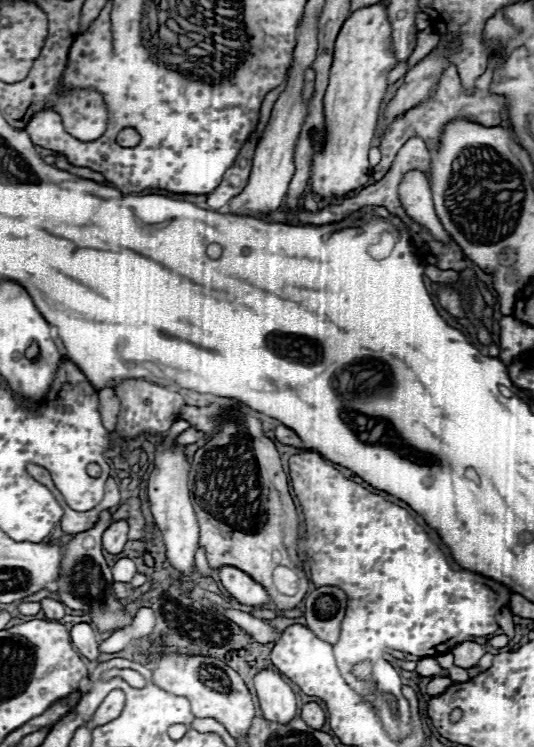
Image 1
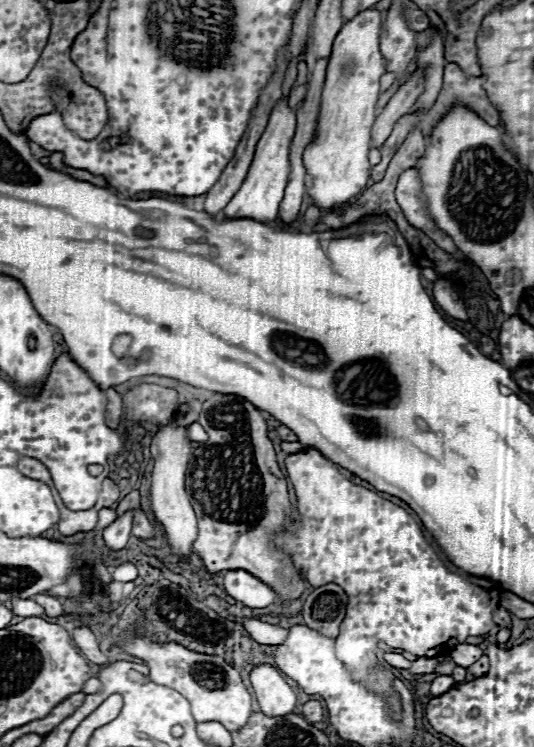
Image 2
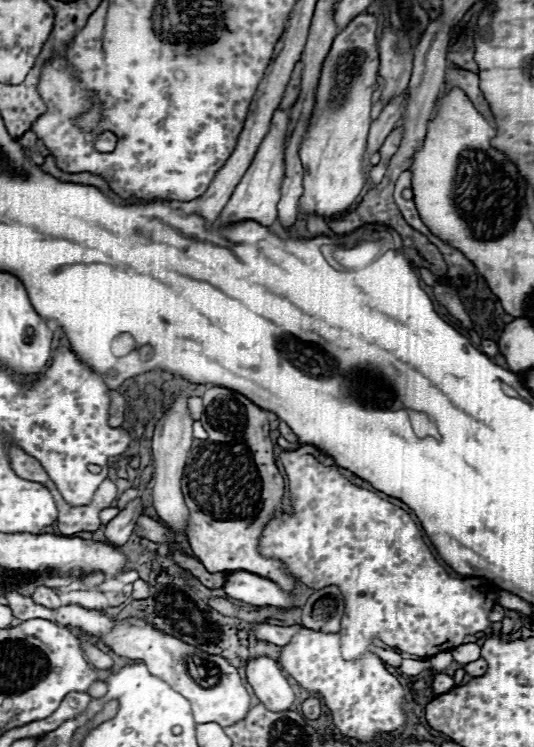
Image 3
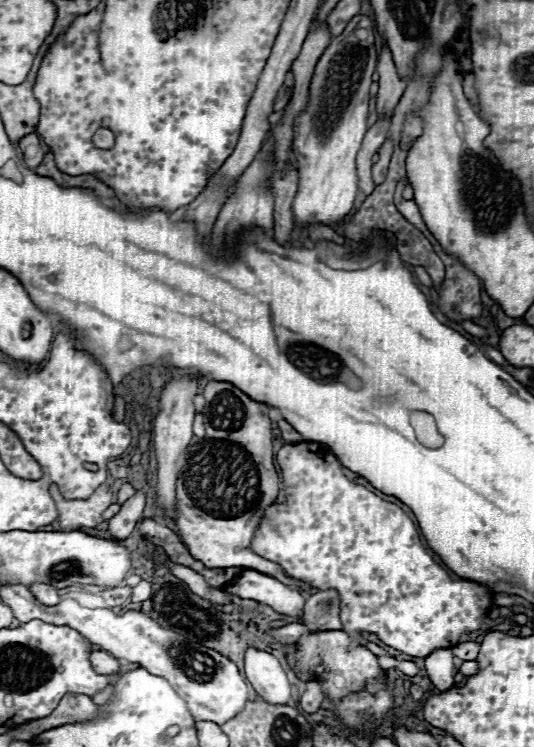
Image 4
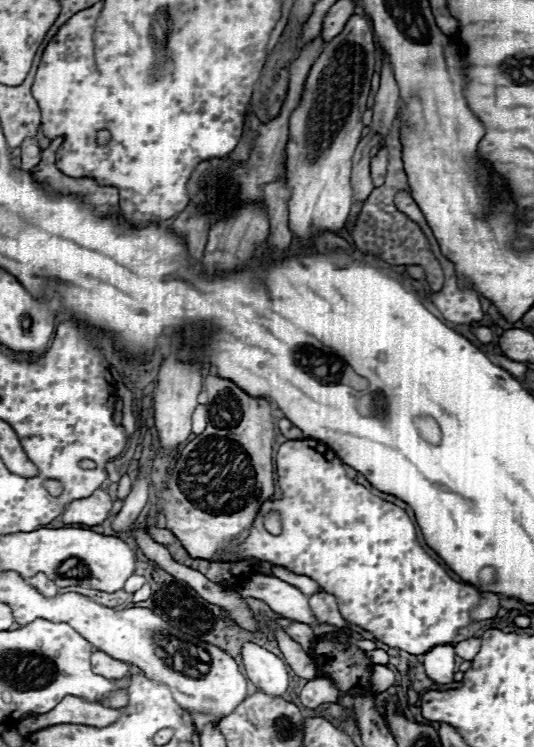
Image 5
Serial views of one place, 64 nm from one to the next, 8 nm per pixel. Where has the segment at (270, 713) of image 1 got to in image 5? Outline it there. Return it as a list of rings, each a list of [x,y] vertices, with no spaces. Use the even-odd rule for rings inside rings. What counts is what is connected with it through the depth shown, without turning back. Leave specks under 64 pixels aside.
[[[246,642],[242,646],[242,660],[244,660],[246,676],[258,686],[258,690],[276,696],[286,694],[288,672],[284,662],[276,654],[268,652],[258,644]]]

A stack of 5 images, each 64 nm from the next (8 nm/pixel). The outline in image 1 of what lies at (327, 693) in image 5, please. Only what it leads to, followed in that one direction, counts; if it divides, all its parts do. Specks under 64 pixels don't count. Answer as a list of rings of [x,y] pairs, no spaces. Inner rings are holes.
[[[308,702],[302,706],[300,718],[304,718],[304,722],[308,722],[308,726],[312,726],[314,730],[318,730],[324,724],[324,710],[316,704],[316,702]]]

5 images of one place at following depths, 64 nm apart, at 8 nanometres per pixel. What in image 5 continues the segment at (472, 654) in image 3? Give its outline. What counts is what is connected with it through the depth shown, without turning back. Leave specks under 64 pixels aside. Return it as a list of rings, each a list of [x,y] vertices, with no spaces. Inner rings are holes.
[[[466,638],[466,640],[458,642],[454,648],[456,648],[456,654],[458,654],[460,658],[464,658],[464,660],[472,660],[472,658],[478,654],[480,644],[482,644],[480,638]]]

